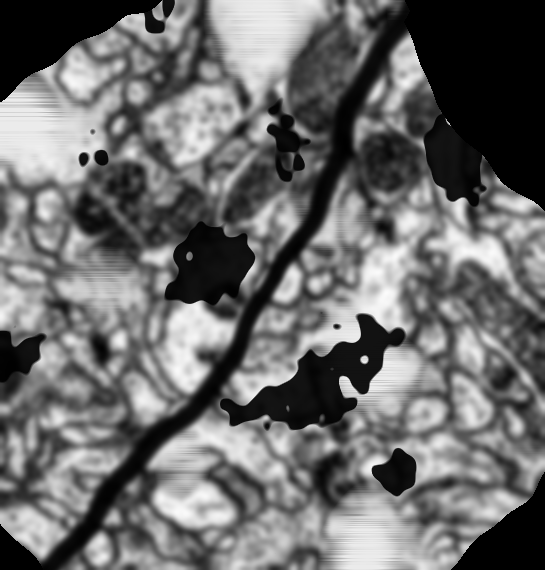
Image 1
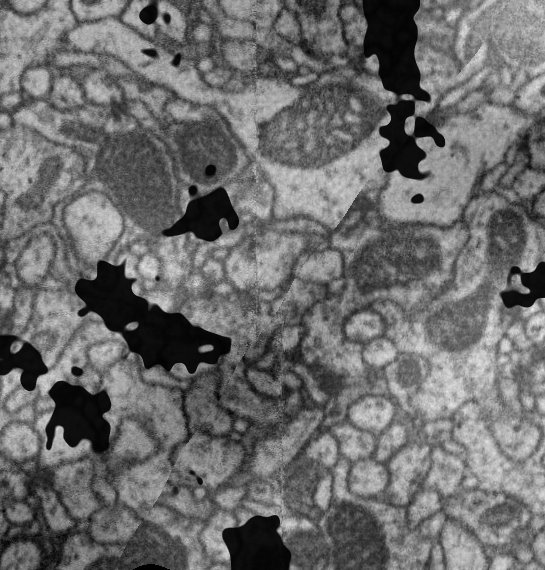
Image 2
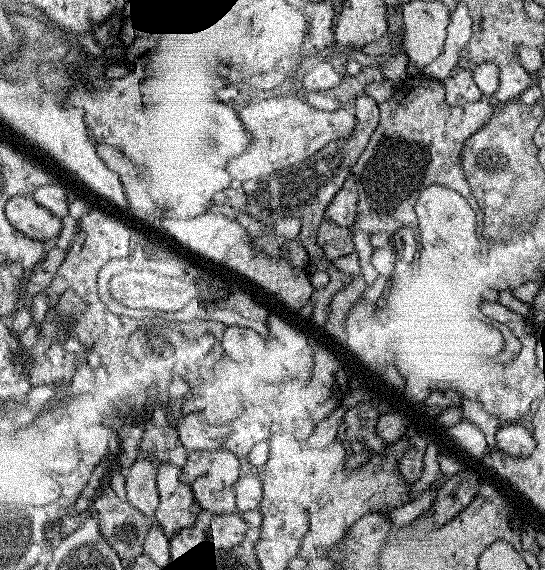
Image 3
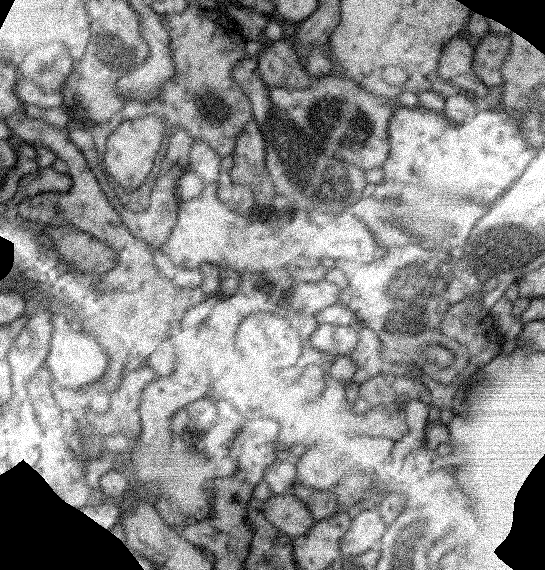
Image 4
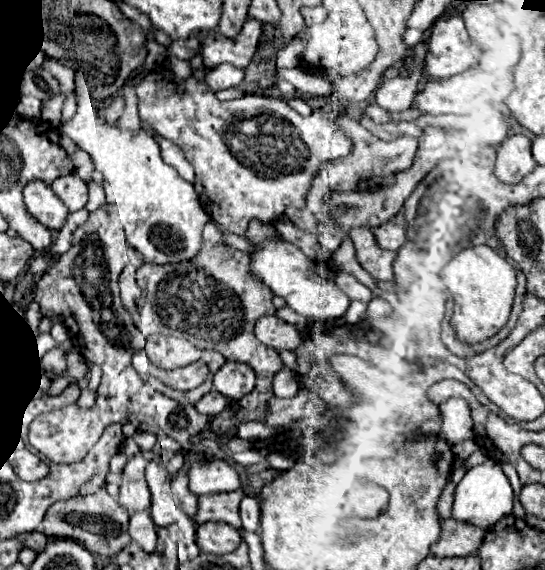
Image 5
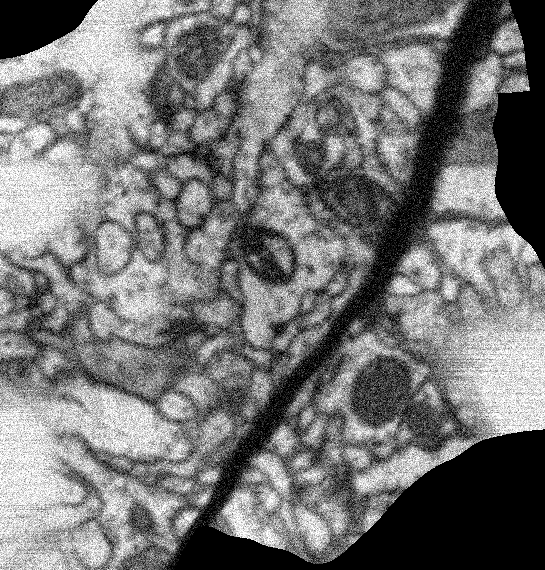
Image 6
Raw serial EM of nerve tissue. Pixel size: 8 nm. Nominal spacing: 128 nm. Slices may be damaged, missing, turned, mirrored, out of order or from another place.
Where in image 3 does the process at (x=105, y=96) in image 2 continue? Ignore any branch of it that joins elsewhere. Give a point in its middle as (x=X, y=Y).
(x=424, y=23)

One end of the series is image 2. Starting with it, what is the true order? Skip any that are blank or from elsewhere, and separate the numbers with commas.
2, 5, 3, 4, 1, 6

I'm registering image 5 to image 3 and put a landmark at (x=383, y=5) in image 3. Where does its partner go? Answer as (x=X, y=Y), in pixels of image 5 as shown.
(x=469, y=48)

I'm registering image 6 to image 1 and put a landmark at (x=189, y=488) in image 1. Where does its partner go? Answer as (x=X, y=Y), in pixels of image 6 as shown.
(x=157, y=429)

